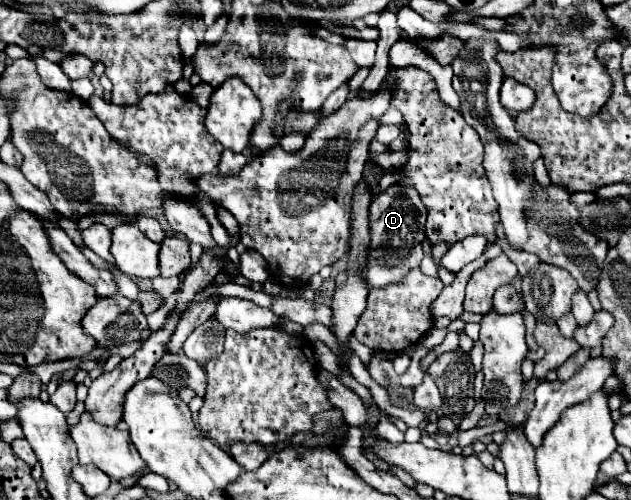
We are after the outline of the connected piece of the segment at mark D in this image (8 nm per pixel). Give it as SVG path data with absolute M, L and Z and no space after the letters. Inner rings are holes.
M395 183L377 193L369 211L371 241L377 241L377 249L371 247L369 269L365 269L365 277L369 281L369 287L377 289L393 281L401 281L401 277L405 277L405 273L413 267L413 261L417 261L417 257L423 255L421 243L425 239L427 209L413 187L403 187Z

